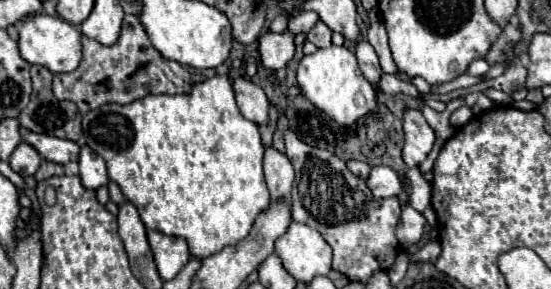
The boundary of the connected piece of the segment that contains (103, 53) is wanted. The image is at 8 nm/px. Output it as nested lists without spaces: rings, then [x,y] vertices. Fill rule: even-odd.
[[[125,16],[121,36],[113,46],[103,46],[83,36],[83,62],[75,74],[55,74],[53,92],[59,100],[71,100],[81,114],[97,110],[103,104],[131,104],[149,94],[189,94],[193,88],[191,74],[177,62],[167,62],[153,46],[137,16]],[[169,64],[169,78],[165,66]]]

